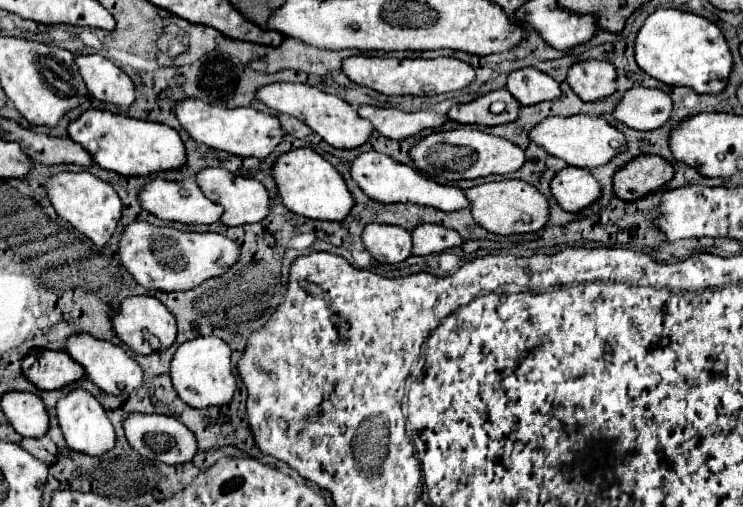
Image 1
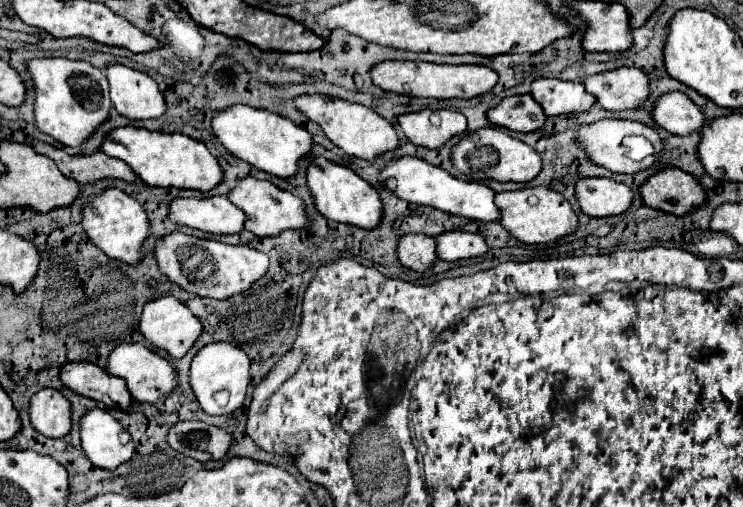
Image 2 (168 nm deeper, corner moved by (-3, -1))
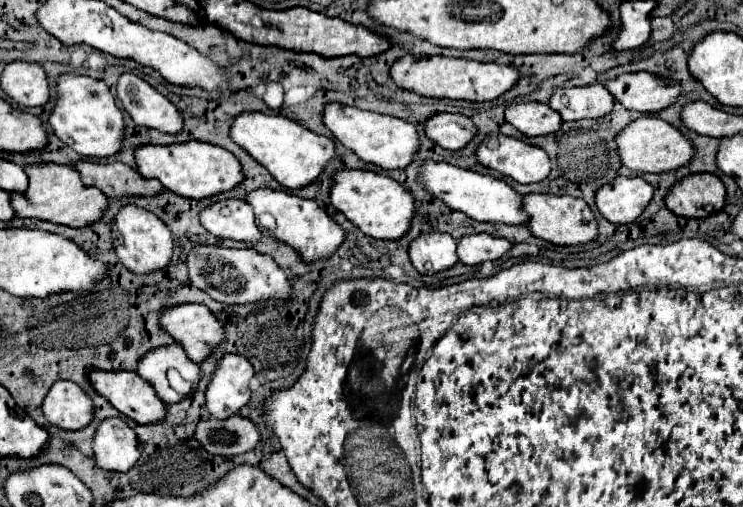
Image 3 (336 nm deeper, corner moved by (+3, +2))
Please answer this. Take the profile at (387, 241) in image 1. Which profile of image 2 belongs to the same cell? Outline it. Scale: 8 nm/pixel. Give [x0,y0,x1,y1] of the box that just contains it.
[398,234,436,272]

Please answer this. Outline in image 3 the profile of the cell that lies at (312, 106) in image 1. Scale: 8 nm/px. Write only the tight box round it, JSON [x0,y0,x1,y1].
[324,103,418,169]

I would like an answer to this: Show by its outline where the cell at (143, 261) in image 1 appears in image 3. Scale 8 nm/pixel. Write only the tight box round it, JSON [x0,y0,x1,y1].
[186,245,290,303]

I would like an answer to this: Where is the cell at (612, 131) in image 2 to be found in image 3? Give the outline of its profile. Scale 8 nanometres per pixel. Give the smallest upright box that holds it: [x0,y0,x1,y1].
[614,117,694,173]

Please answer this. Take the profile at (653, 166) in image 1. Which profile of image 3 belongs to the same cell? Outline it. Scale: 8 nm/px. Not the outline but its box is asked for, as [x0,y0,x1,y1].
[664,173,726,217]

